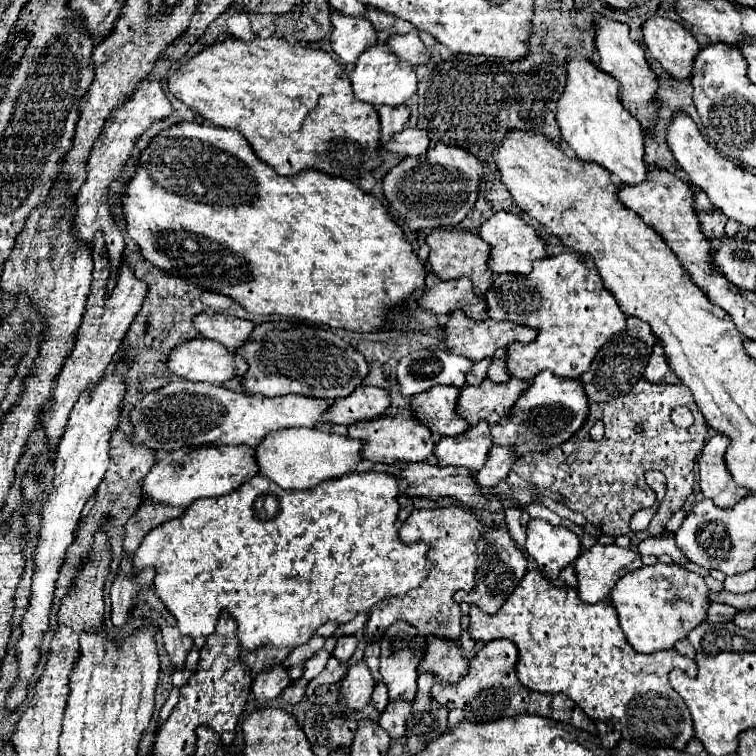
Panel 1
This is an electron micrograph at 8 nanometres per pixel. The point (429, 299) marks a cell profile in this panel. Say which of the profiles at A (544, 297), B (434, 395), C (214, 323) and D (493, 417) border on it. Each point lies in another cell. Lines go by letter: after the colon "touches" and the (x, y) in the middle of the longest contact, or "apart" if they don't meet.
A: touches (487, 306)
B: apart
C: apart
D: apart

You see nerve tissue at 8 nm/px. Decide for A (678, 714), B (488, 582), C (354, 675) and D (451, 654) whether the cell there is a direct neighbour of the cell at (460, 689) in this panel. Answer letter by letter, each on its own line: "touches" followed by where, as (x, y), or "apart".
A: touches (517, 663)
B: apart
C: apart
D: touches (459, 679)

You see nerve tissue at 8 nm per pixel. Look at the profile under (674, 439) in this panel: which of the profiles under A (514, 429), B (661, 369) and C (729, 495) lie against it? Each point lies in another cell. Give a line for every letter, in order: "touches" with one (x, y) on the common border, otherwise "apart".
A: touches (562, 442)
B: touches (660, 382)
C: touches (699, 453)

